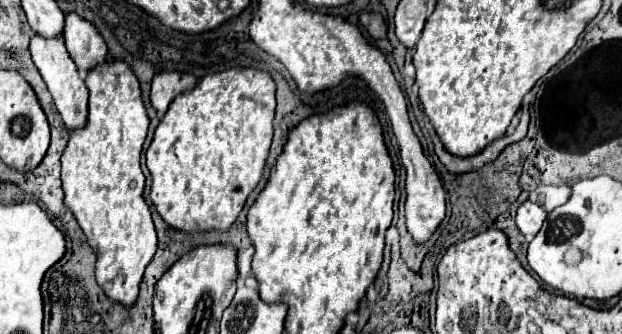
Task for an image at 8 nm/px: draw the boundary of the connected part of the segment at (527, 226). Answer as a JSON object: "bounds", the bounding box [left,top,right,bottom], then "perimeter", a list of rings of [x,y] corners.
{"bounds":[517,201,547,235],"perimeter":[[[525,201],[517,209],[517,227],[523,235],[535,235],[535,233],[539,233],[545,217],[547,217],[547,213],[543,211],[543,207],[539,207],[531,201]]]}

